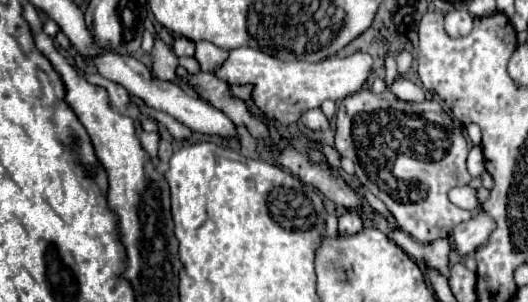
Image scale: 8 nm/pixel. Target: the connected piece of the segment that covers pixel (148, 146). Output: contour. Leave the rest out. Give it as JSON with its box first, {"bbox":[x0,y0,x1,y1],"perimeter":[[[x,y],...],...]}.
{"bbox":[139,131,159,163],"perimeter":[[[143,131],[141,133],[141,137],[139,137],[139,141],[141,141],[141,147],[149,153],[149,157],[157,163],[159,159],[157,159],[157,143],[159,143],[159,133],[147,133],[147,131]]]}

